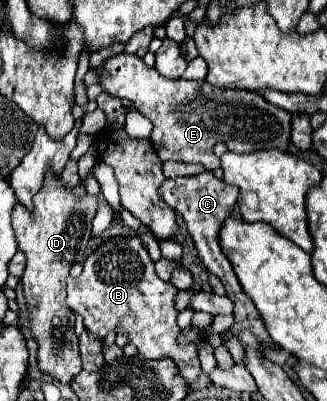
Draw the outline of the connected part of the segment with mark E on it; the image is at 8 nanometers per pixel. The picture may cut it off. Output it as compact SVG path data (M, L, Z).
M131 53L113 55L95 71L107 95L129 99L137 111L151 119L153 131L149 141L161 161L199 163L205 171L213 171L217 169L217 157L213 155L213 145L217 141L227 143L227 147L237 153L271 147L287 151L289 147L291 113L263 101L257 93L211 87L207 81L167 79L155 67L147 67L141 57Z

